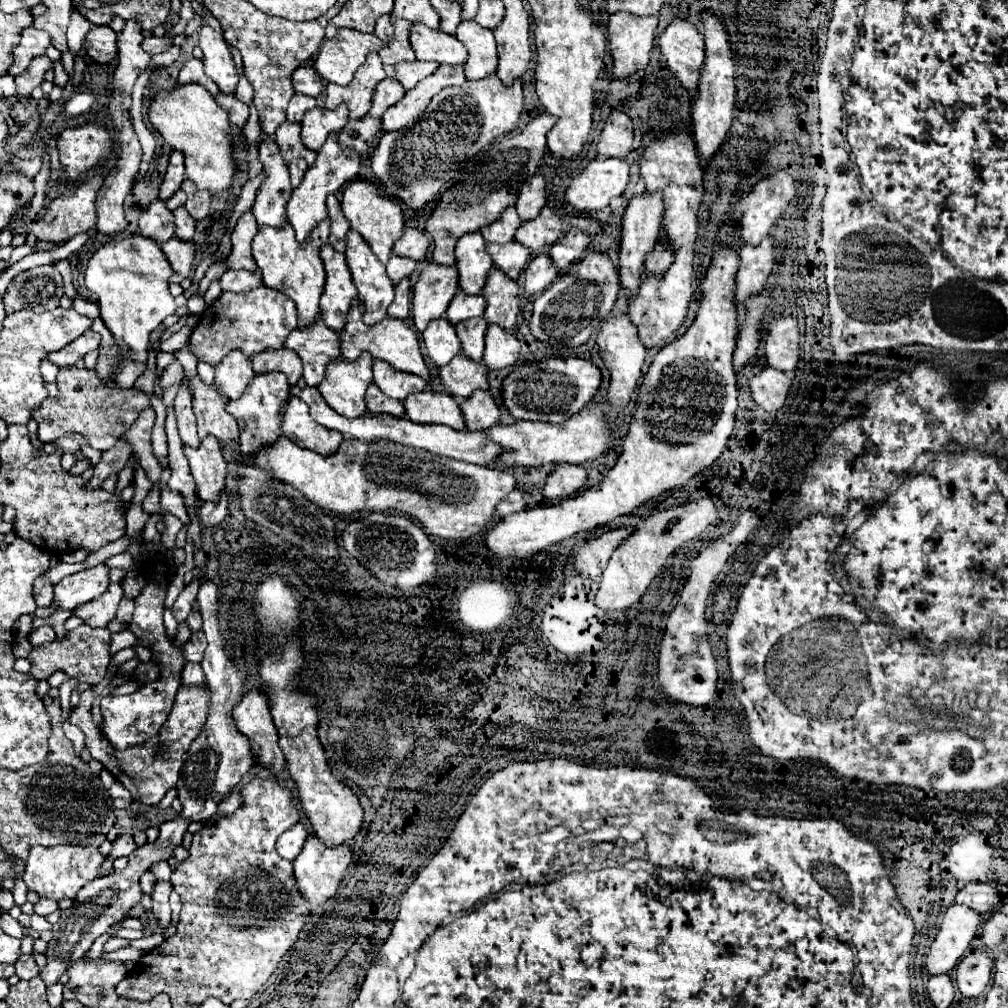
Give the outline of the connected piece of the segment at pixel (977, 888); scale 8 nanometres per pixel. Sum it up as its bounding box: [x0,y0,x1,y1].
[955,882,997,914]

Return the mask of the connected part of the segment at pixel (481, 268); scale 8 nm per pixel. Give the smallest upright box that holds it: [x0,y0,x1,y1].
[455,232,493,294]

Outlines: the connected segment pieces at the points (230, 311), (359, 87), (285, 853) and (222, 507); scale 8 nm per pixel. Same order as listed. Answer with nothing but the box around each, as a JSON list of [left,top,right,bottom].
[[189,286,297,364],[327,52,385,120],[277,824,307,860],[199,492,229,528]]

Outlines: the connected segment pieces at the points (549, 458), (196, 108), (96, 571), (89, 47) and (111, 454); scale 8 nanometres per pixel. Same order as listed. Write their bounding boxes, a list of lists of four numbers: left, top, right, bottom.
[[485,404,611,468],[149,84,239,194],[53,564,109,612],[83,26,117,64],[85,446,131,490]]

